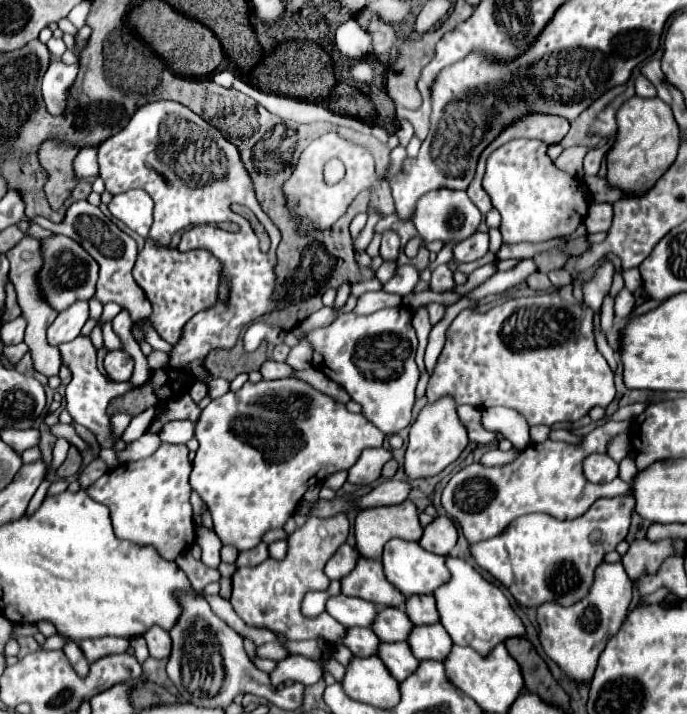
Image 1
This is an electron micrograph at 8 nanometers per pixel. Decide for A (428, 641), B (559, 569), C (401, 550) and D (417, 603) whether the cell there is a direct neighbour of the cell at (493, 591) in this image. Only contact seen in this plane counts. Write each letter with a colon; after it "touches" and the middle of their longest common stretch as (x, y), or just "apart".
A: touches (447, 631)
B: touches (478, 567)
C: touches (448, 579)
D: touches (436, 607)

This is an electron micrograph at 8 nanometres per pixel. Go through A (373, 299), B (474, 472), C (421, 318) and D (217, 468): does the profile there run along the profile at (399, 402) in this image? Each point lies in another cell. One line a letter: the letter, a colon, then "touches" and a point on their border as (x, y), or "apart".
A: touches (375, 310)
B: apart
C: touches (417, 342)
D: touches (373, 424)

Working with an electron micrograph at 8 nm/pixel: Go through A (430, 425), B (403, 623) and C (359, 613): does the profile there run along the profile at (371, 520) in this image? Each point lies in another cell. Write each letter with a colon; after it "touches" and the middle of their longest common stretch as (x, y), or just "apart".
A: apart
B: apart
C: apart

